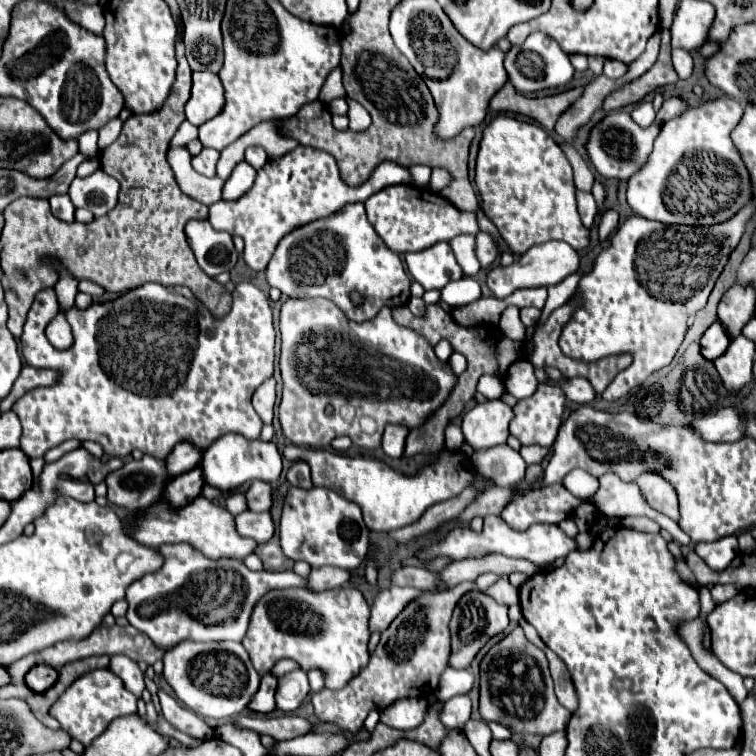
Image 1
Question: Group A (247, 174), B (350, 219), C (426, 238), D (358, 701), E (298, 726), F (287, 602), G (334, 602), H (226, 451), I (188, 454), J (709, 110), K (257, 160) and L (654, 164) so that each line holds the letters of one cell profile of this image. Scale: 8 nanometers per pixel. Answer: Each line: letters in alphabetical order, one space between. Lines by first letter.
A
B
C
D
E
F G
H
I
J L
K

